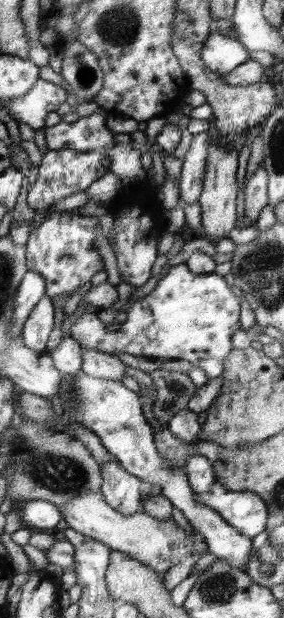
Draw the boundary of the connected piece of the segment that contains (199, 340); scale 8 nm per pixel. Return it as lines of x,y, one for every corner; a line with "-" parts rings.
180,264
167,270
166,276
161,278
156,284
156,288
144,299
131,302
125,306
126,321
117,331
108,330
97,314
92,310
87,310
79,317
71,328
71,337
76,340
81,348
92,348
99,352
105,352
114,356
120,351
132,356
144,356
148,359
164,360
188,360
193,366
198,366
206,372
208,381
225,372
225,361
233,351
233,335
240,331
240,300
232,294
230,284
225,278
216,273
194,274
187,264

